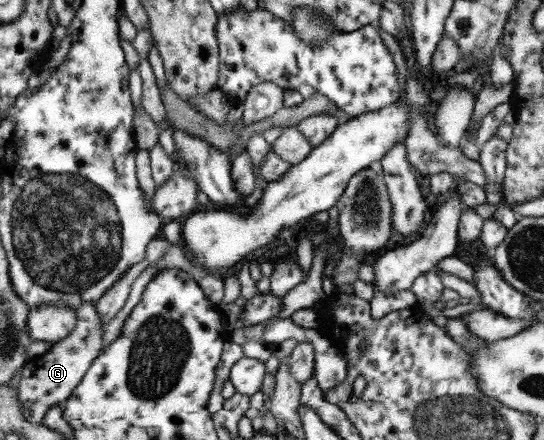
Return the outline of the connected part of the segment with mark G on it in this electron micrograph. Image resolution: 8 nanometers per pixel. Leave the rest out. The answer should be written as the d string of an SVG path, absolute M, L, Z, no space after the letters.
M93 302L81 305L76 310L79 324L74 332L61 342L54 343L40 357L30 359L22 368L18 391L26 419L30 423L43 423L47 411L52 406L64 404L75 388L81 384L93 361L101 354L105 330L96 305Z

